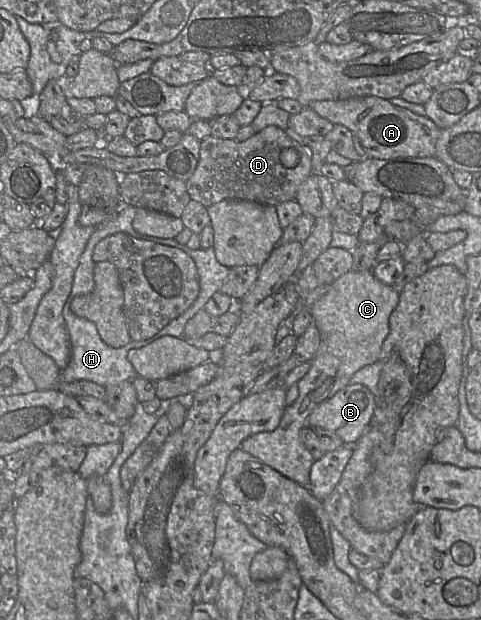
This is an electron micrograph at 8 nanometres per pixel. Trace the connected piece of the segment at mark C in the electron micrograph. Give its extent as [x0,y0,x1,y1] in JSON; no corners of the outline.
[241,270,399,487]

